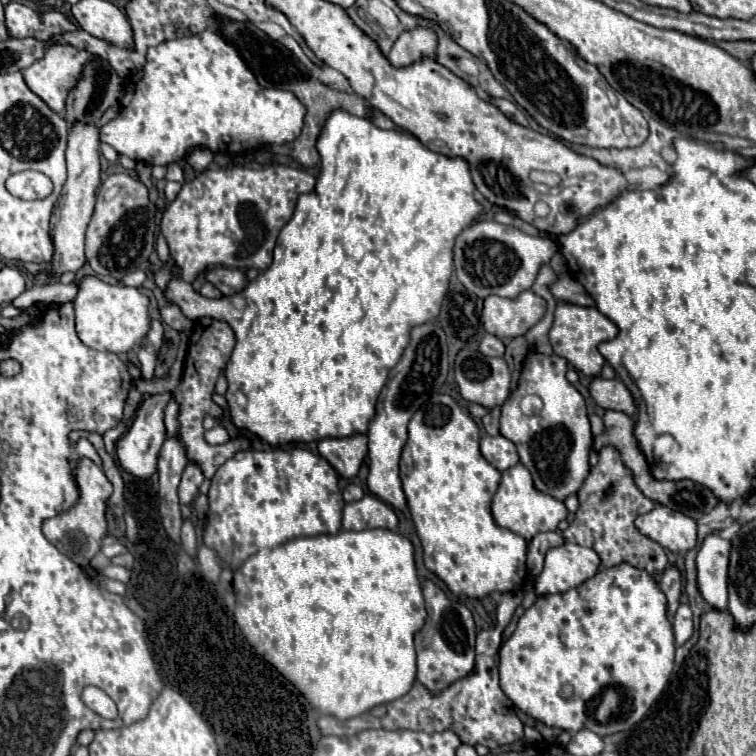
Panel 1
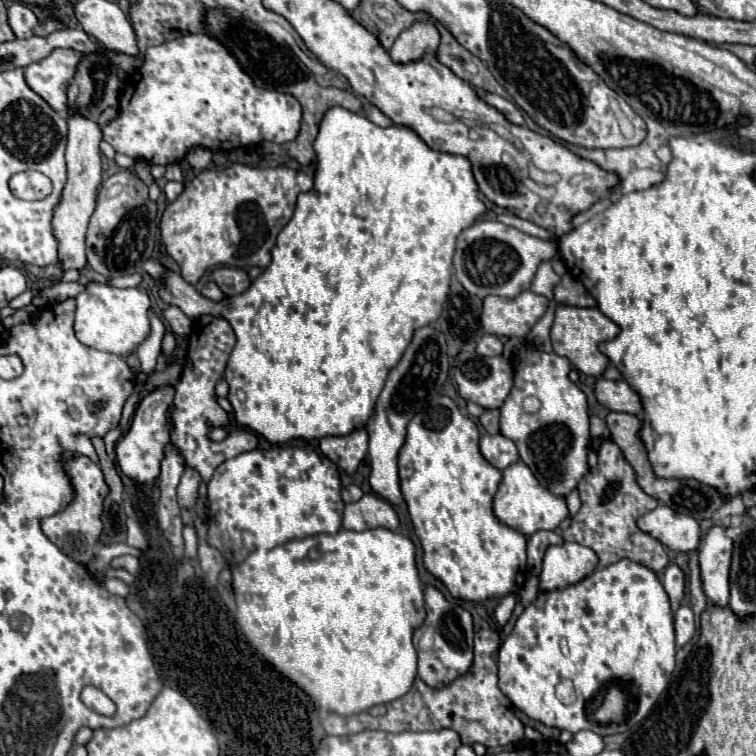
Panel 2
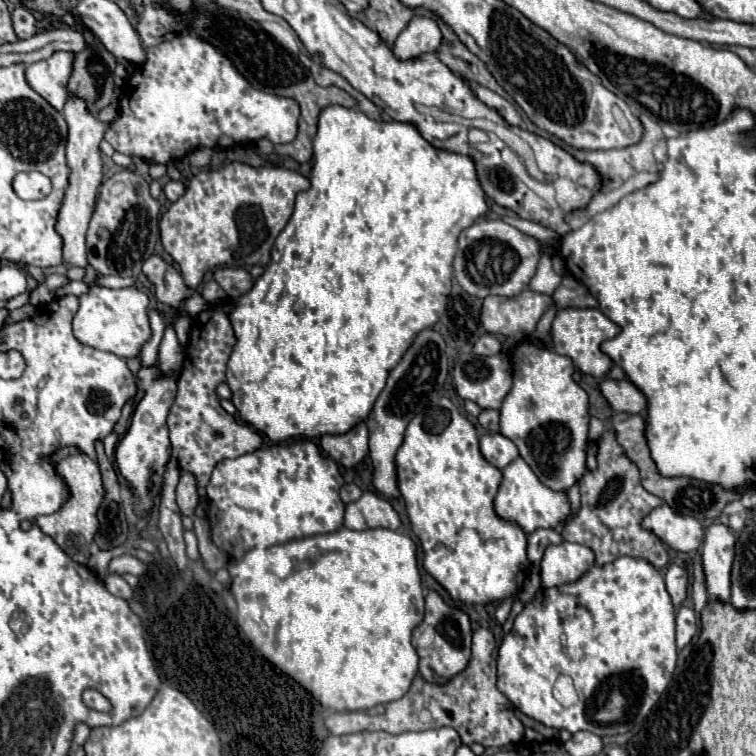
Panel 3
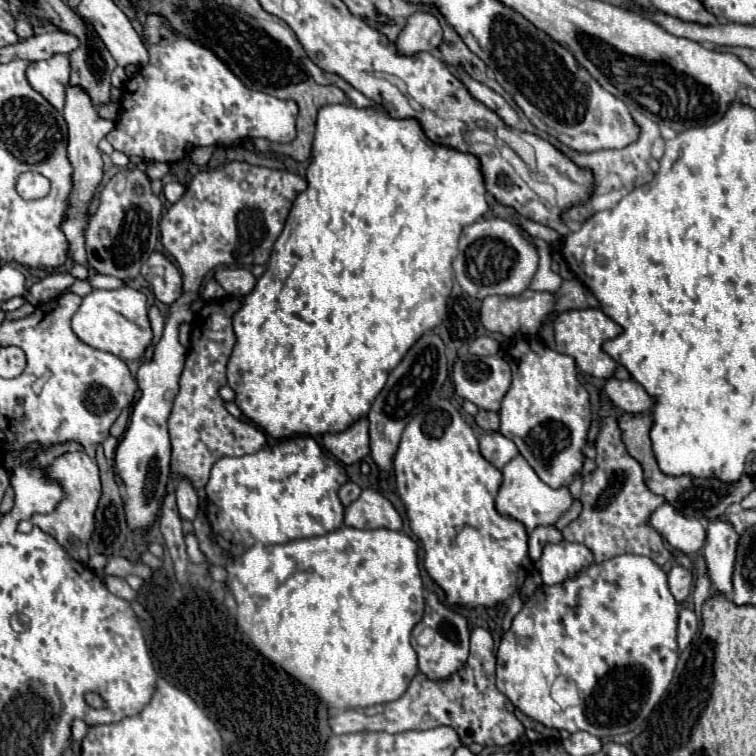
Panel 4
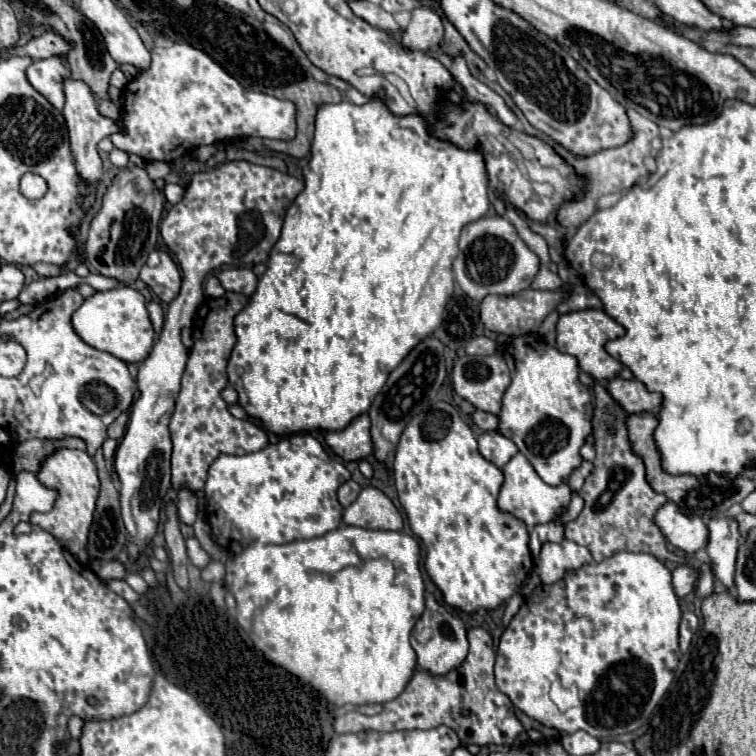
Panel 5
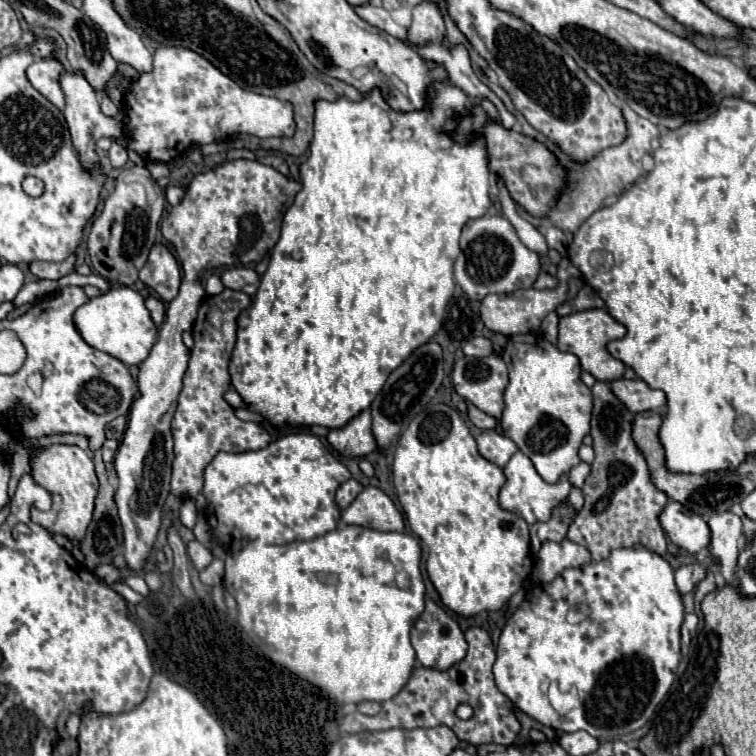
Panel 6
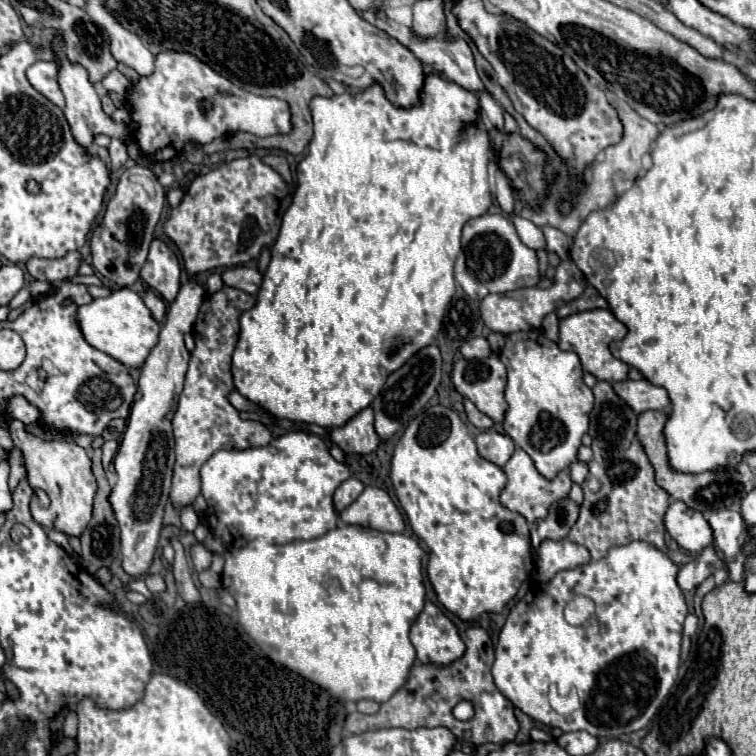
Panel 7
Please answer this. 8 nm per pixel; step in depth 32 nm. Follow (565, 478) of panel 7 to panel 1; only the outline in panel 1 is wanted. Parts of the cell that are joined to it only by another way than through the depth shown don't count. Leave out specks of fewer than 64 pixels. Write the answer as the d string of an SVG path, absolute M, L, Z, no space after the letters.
M518 462L516 466L502 472L502 482L492 500L492 514L500 526L520 534L526 540L532 540L532 536L538 532L556 530L558 524L568 516L568 510L562 500L558 500L546 492L540 492L534 484L530 470Z

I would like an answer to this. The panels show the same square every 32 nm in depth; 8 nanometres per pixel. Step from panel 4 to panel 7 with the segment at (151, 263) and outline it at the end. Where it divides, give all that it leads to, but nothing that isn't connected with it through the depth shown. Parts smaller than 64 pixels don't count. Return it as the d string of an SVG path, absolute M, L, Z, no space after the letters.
M160 238L152 240L140 278L150 288L154 288L168 304L176 298L180 286L180 262L164 240Z

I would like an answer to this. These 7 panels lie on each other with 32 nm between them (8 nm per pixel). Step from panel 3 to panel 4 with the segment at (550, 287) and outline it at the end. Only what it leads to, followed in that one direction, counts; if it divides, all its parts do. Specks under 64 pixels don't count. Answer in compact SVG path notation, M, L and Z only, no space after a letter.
M520 228L520 232L528 242L534 244L534 248L536 248L536 252L540 256L540 266L538 266L538 272L536 272L530 288L540 290L540 292L556 292L560 288L560 284L562 284L562 278L550 270L550 248L548 248L548 244L544 240L540 240L540 238L530 236L522 228Z

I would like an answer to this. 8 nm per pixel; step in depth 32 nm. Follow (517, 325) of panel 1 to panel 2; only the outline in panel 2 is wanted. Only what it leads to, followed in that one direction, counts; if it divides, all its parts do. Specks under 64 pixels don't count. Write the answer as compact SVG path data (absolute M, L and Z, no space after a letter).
M524 290L516 298L488 296L484 298L480 322L488 334L526 338L526 334L542 318L546 308L548 298L534 294L532 290Z

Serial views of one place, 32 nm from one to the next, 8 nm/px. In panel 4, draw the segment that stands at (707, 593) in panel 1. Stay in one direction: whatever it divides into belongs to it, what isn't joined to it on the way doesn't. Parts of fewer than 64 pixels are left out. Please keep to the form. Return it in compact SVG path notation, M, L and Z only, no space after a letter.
M720 518L708 522L704 556L706 556L714 594L732 596L732 572L734 572L738 538L740 536L736 534L730 522Z

